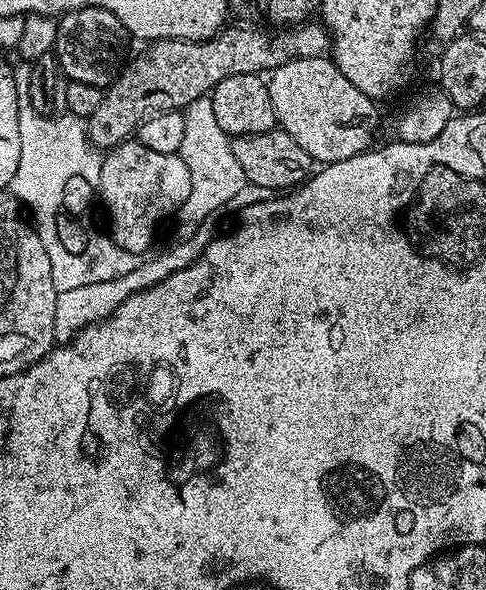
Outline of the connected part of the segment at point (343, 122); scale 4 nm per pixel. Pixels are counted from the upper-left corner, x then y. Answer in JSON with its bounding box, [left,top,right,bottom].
[268,57,378,164]

